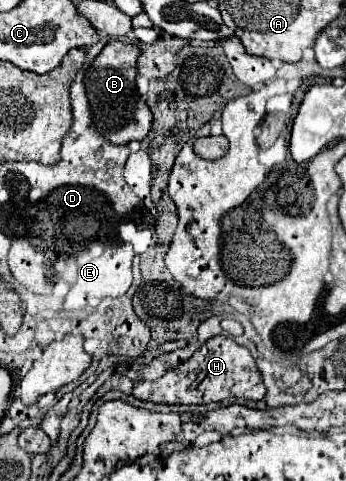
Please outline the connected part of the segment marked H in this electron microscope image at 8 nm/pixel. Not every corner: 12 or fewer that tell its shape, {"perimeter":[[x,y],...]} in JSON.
{"perimeter":[[206,340],[160,380],[130,394],[156,404],[262,400],[248,348]]}

